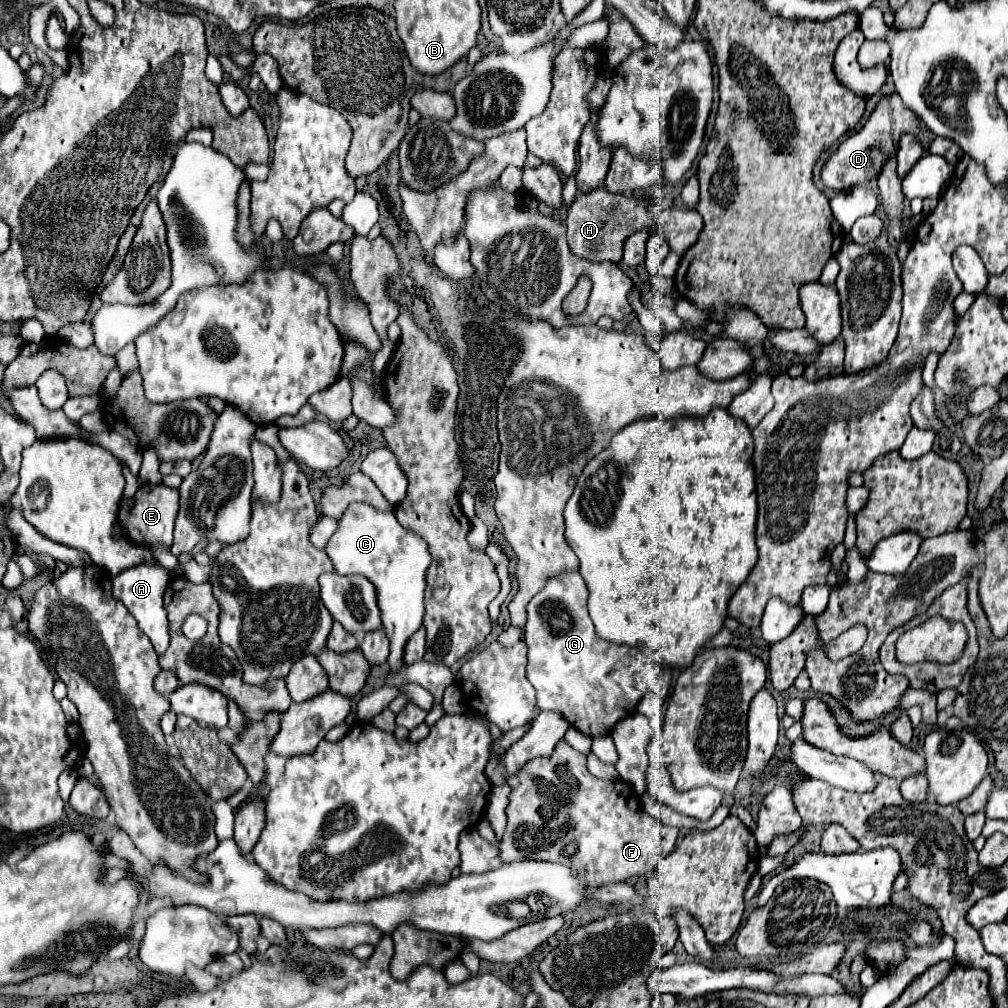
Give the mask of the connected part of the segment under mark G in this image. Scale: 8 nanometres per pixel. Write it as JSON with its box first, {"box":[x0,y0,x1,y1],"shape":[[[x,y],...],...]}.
{"box":[525,570,647,736],"shape":[[[577,570],[551,576],[541,594],[535,594],[527,604],[525,644],[529,648],[527,678],[537,690],[537,706],[563,714],[571,726],[587,736],[609,734],[647,692],[641,678],[643,652],[597,638],[587,610],[587,586]]]}

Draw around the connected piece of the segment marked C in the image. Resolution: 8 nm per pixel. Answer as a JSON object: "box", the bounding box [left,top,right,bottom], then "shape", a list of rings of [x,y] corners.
{"box":[327,504,429,672],"shape":[[[353,504],[339,518],[339,528],[327,544],[327,554],[331,556],[339,574],[363,574],[375,584],[383,614],[383,628],[391,642],[387,664],[391,666],[391,672],[405,668],[405,644],[409,636],[421,626],[423,618],[425,570],[429,566],[425,542],[417,538],[417,534],[403,530],[393,512],[379,512],[369,504]]]}

